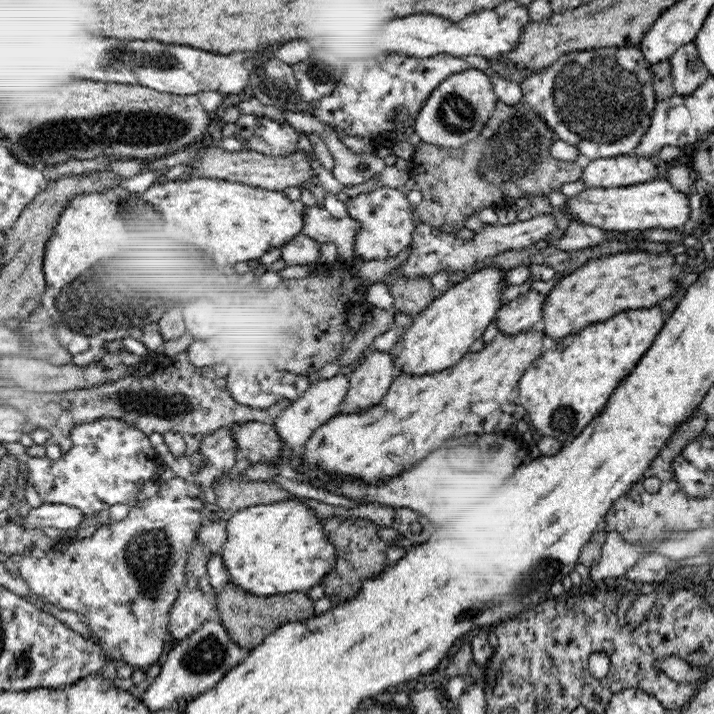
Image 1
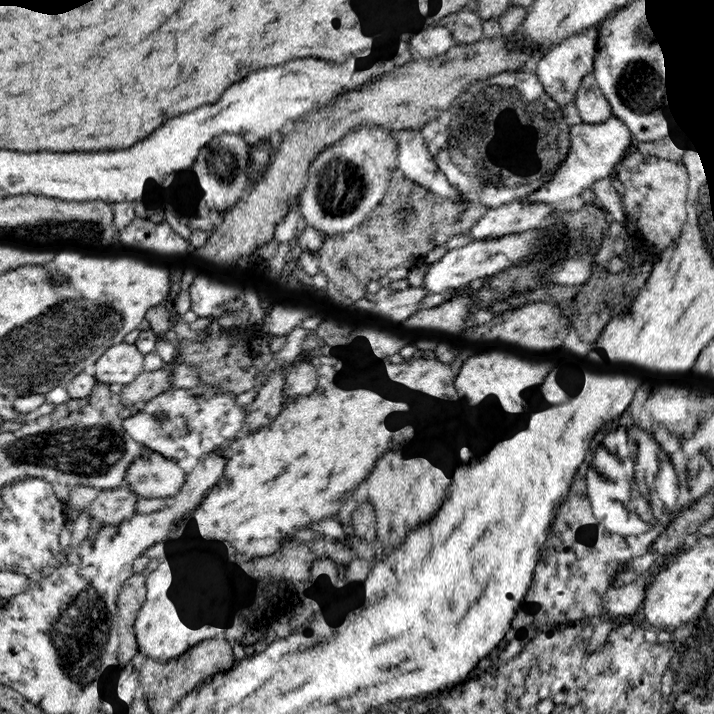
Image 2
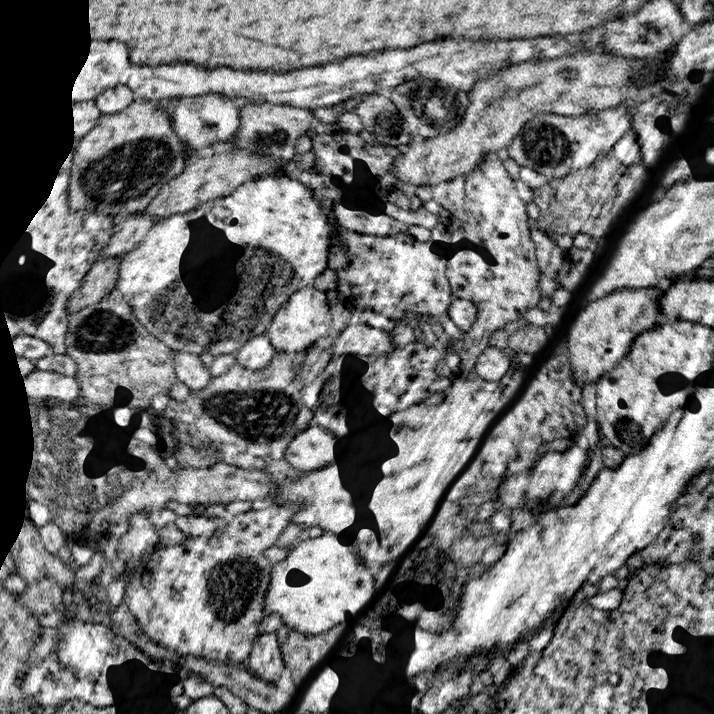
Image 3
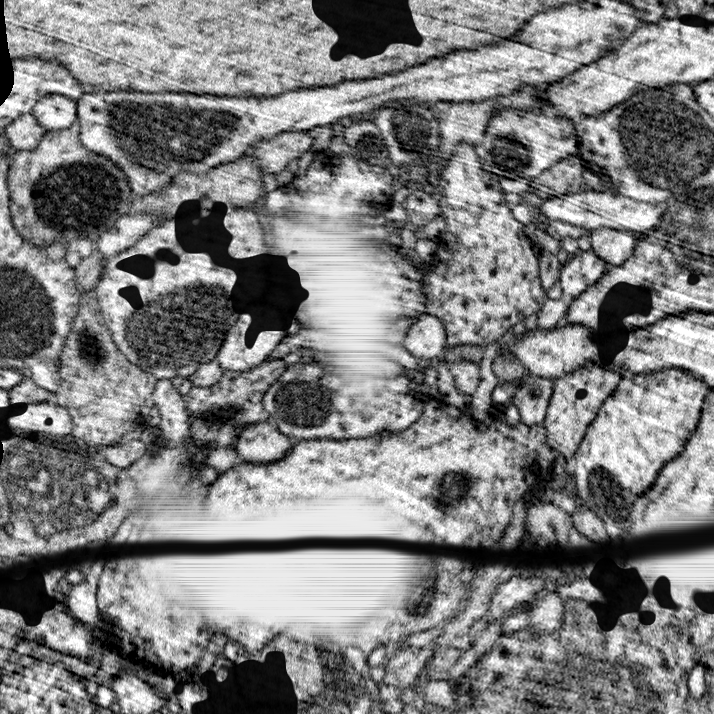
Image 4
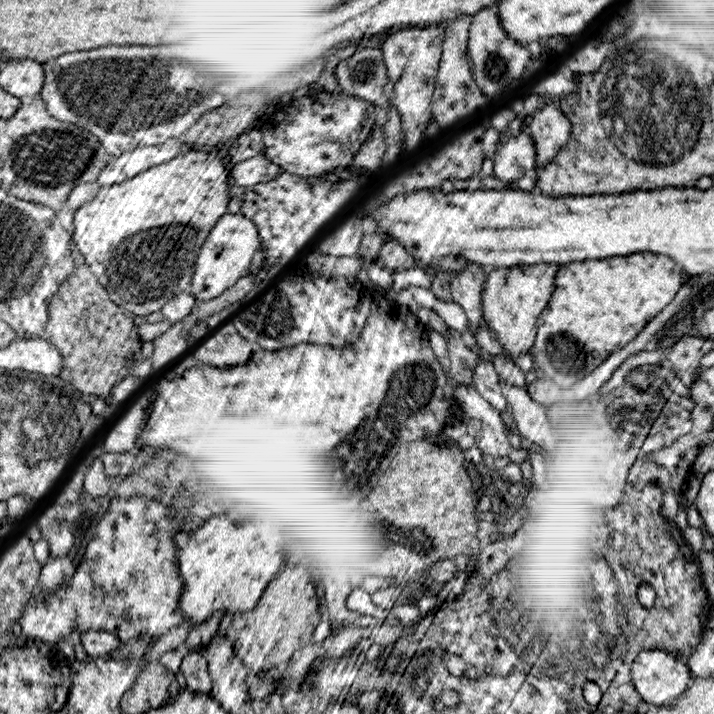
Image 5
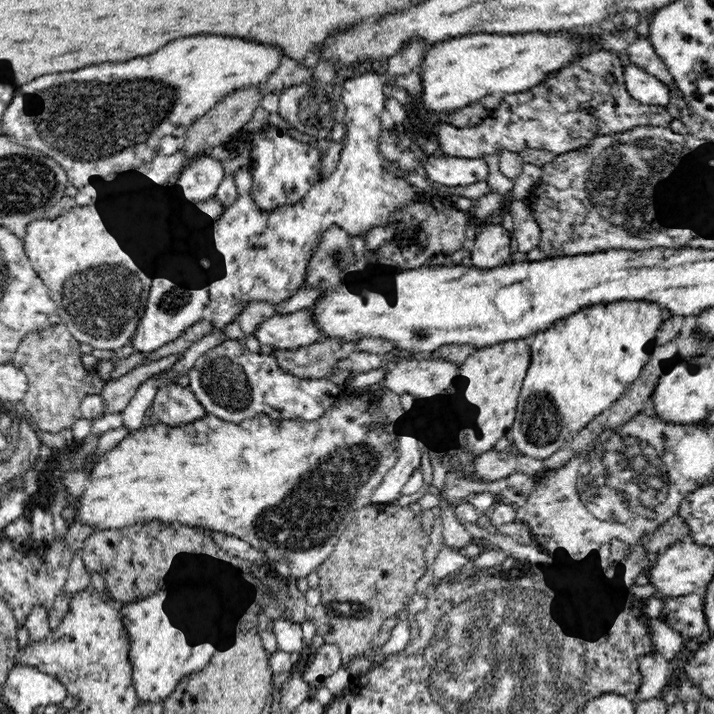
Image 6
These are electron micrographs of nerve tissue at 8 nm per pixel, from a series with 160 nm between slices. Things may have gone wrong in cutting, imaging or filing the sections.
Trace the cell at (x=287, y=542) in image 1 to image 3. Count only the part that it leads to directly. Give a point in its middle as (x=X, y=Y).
(x=320, y=583)

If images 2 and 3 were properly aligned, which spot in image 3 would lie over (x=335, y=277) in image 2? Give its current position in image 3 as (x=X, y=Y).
(x=541, y=218)

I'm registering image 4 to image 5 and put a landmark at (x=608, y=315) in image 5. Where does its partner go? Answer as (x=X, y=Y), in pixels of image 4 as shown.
(x=636, y=445)

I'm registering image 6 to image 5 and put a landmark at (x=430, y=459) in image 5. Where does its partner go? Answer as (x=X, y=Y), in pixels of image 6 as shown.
(x=389, y=523)

